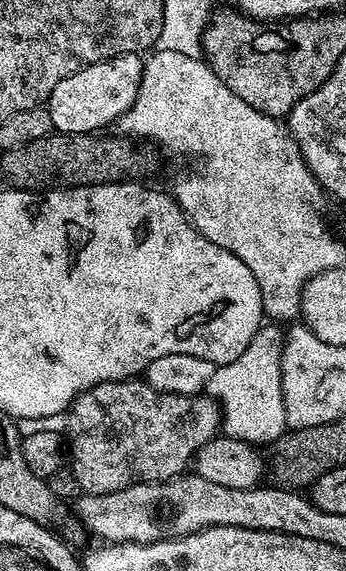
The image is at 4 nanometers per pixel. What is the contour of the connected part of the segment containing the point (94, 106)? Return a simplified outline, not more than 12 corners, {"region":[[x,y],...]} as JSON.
{"region":[[144,60],[82,64],[51,91],[58,133],[93,133],[135,103]]}

